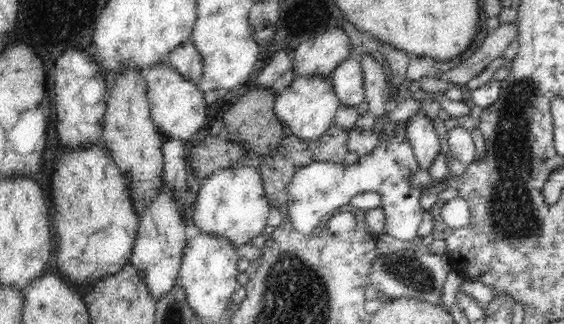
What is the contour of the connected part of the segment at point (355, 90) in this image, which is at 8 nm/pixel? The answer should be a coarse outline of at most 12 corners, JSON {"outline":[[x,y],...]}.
{"outline":[[349,57],[330,77],[340,106],[357,108],[366,92],[361,61]]}

